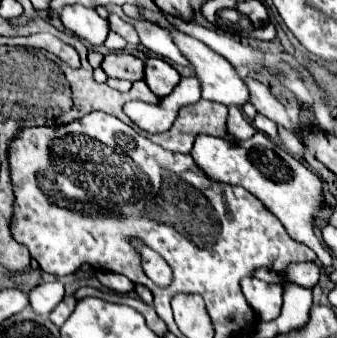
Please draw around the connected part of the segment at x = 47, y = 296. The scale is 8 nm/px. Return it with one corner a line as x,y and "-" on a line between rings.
47,282
47,284
39,284
37,288
33,288
29,292
29,306
47,316
65,296
65,286
61,282

